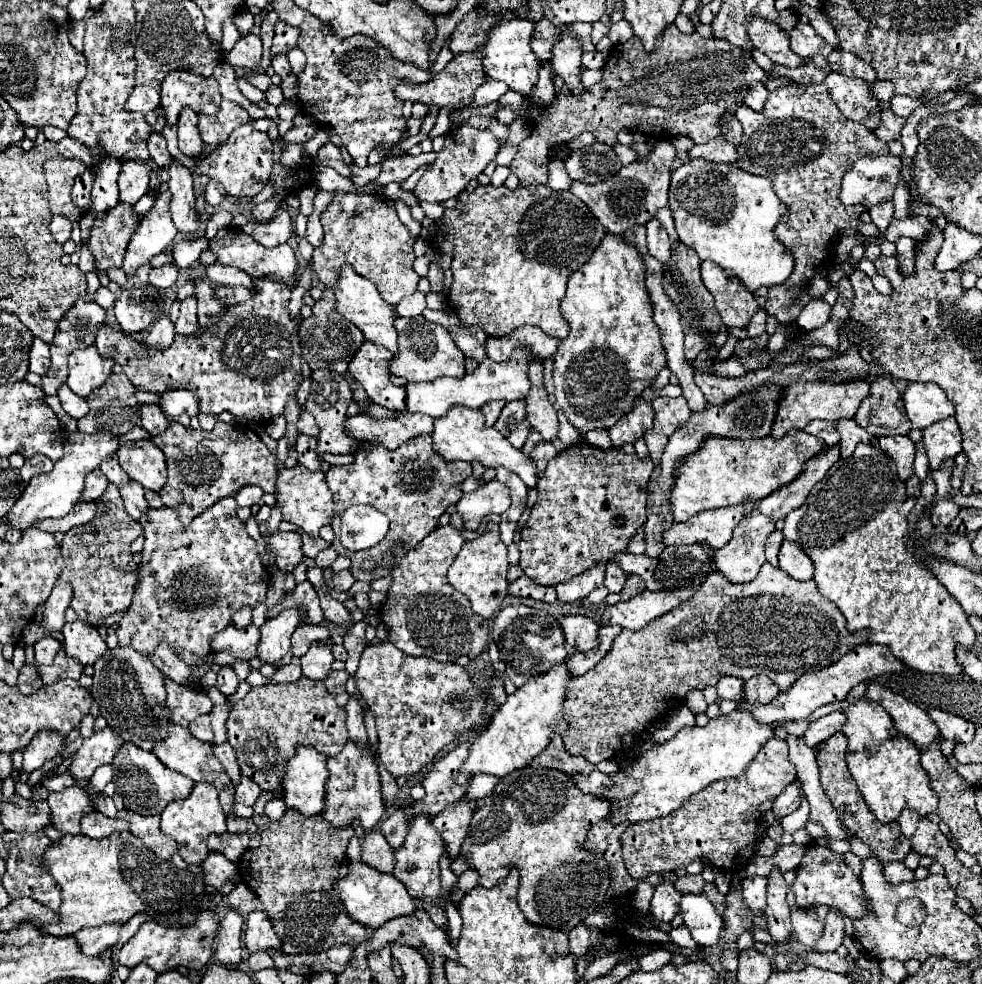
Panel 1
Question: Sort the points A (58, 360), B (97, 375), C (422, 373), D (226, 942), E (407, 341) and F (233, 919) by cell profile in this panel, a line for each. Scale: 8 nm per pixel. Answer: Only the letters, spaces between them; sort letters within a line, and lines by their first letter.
A
B
C E
D F

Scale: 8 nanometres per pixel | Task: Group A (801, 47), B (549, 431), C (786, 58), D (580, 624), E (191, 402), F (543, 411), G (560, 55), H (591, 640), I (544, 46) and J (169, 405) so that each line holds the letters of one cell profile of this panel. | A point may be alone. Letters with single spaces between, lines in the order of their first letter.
A
B F
C
D H
E J
G
I

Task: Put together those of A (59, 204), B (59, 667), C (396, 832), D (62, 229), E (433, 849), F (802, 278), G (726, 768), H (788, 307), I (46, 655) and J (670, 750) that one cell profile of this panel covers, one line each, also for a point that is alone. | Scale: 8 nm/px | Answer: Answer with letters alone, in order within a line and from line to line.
A
B
C
D
E
F H
G J
I

